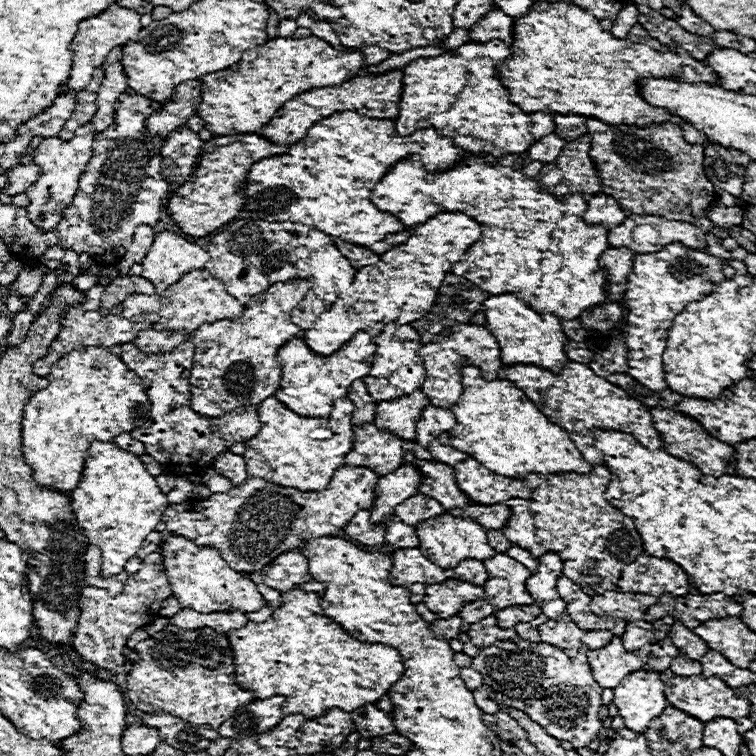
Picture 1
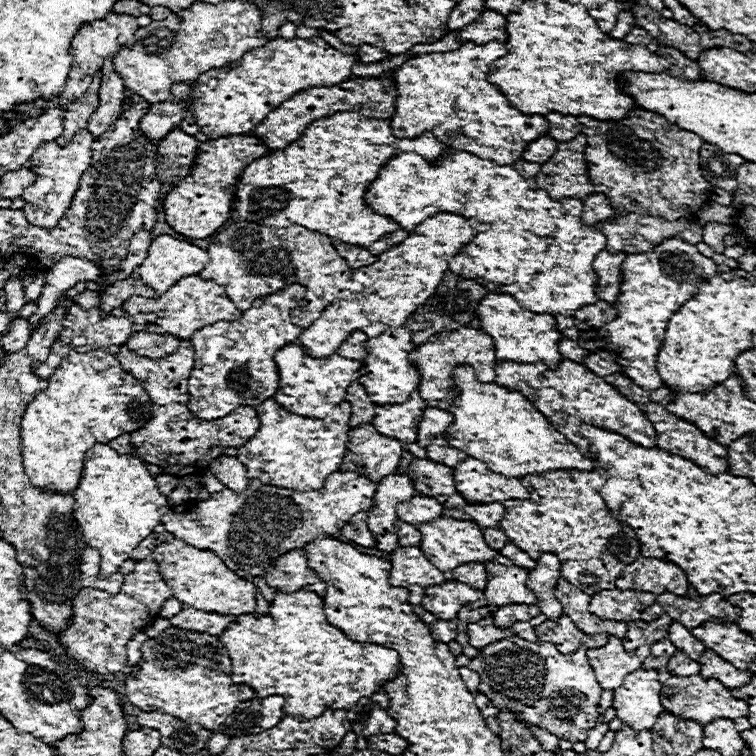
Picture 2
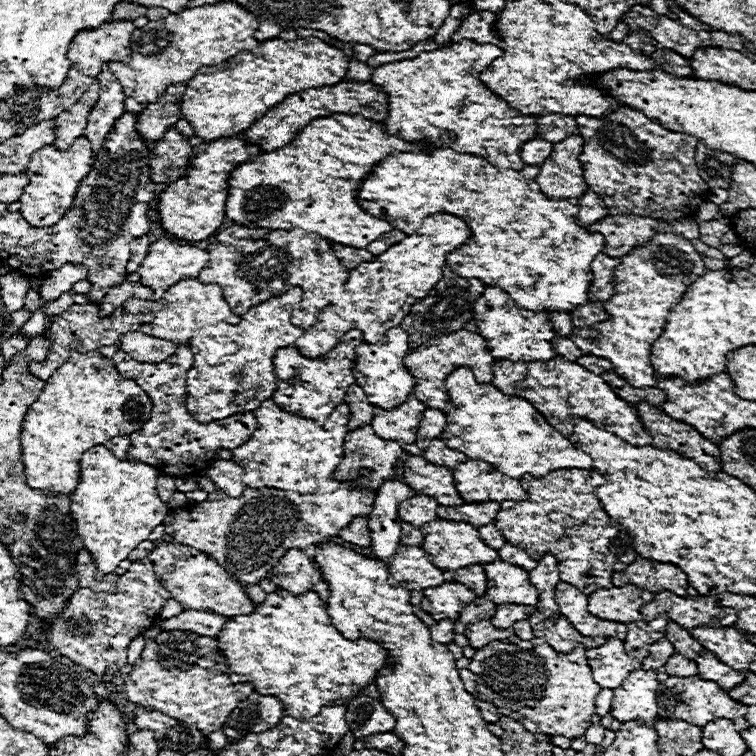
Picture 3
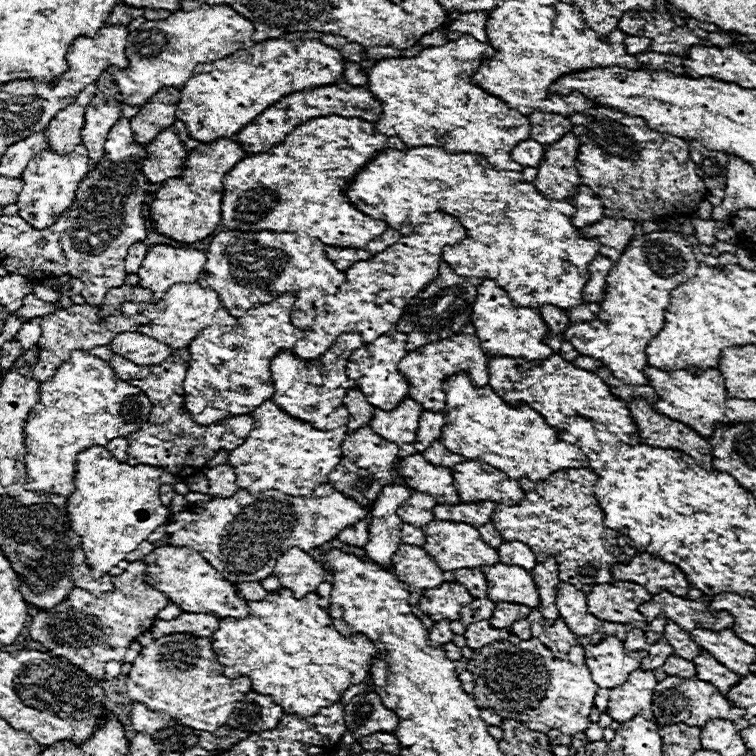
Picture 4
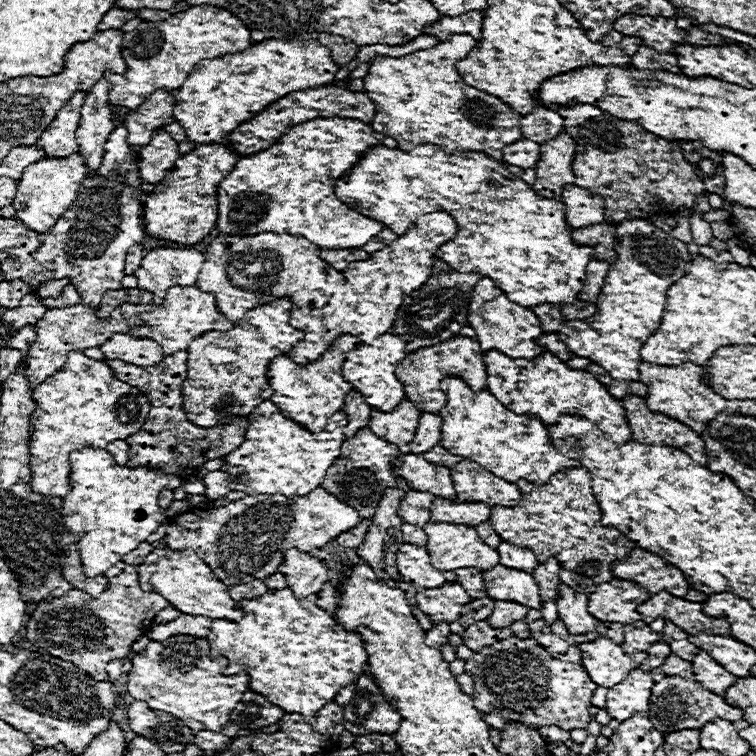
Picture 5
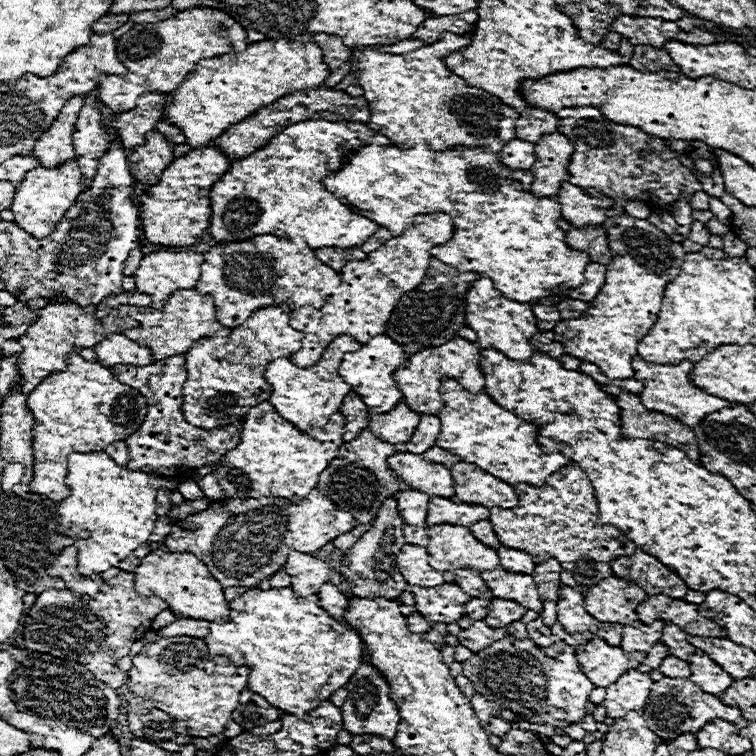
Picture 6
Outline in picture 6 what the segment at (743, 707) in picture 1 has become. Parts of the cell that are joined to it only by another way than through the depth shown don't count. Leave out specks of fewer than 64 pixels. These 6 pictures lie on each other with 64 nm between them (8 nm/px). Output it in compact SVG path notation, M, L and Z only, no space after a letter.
M664 676L662 680L652 684L650 696L648 696L648 706L642 714L642 718L648 722L648 728L664 740L676 738L676 734L686 734L686 732L698 732L706 722L714 718L722 718L728 722L736 722L742 718L742 712L738 708L726 706L720 702L720 698L704 692L698 684L690 682L688 678L668 678Z

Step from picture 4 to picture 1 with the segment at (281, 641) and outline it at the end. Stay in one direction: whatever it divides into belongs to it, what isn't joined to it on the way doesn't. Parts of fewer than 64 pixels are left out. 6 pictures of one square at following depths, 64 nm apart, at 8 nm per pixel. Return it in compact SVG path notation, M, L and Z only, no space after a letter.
M290 590L282 594L282 606L274 610L266 622L248 622L244 628L230 630L226 634L234 652L234 674L246 682L240 686L244 686L244 690L250 690L254 698L260 700L270 696L284 696L286 714L304 714L306 718L318 718L336 706L340 706L340 710L352 712L366 704L376 704L382 696L388 694L392 684L398 682L404 672L402 656L396 648L352 638L338 622L324 614L320 596L314 592Z

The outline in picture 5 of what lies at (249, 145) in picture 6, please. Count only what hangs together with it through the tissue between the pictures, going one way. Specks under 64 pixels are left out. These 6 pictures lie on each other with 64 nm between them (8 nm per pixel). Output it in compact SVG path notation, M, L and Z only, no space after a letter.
M320 86L320 88L310 88L310 90L300 90L300 92L292 92L284 98L280 98L278 102L266 106L266 110L262 110L260 114L256 114L256 118L252 118L252 122L244 122L244 126L238 126L228 138L226 142L242 156L248 154L256 154L262 152L266 148L270 148L280 136L284 136L292 126L302 124L306 120L312 118L354 118L360 122L370 124L372 118L376 116L376 106L374 102L368 98L366 92L352 92L346 86Z

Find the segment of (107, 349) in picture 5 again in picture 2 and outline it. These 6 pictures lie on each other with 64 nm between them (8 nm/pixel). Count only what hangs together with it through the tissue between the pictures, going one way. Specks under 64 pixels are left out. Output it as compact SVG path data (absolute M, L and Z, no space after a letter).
M136 332L126 342L138 354L148 354L150 358L164 358L164 354L172 354L180 344L180 338L168 334L154 334L154 332Z

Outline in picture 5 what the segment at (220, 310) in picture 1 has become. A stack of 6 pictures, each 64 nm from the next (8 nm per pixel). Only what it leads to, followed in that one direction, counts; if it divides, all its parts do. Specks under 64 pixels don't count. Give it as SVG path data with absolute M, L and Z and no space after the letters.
M172 286L162 304L122 304L120 312L124 318L140 316L146 326L132 328L128 334L136 334L138 338L152 338L164 346L164 354L174 354L178 350L186 350L194 338L208 330L230 330L234 324L218 310L216 298L210 292L202 292L198 286Z

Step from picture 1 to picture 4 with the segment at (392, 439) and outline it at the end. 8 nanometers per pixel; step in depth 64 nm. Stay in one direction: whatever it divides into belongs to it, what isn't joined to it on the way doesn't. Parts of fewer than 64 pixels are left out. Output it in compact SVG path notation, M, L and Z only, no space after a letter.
M364 426L346 436L344 458L340 460L340 466L336 466L332 474L328 474L328 482L332 482L332 486L342 490L350 498L358 498L360 504L368 504L368 502L374 504L380 490L394 482L390 472L392 472L394 462L398 460L398 452L400 452L400 446L396 442L384 440L378 434L374 434L370 426Z

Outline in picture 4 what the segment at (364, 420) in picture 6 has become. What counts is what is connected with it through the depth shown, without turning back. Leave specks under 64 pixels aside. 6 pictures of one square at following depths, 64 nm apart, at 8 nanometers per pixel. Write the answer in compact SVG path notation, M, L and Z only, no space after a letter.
M358 388L348 390L348 398L344 398L344 406L348 408L350 418L354 418L354 424L356 424L356 420L368 418L368 416L372 416L372 412L374 412L374 406L366 402L364 394L362 394Z

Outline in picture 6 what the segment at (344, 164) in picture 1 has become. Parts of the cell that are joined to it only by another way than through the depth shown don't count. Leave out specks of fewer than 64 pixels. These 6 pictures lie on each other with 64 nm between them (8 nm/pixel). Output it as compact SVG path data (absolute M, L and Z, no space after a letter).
M306 120L276 134L268 146L248 158L236 160L214 184L212 218L208 234L216 242L240 242L260 234L274 234L288 240L304 240L312 248L360 248L380 224L352 212L324 188L324 178L340 170L348 156L366 144L394 144L360 122Z

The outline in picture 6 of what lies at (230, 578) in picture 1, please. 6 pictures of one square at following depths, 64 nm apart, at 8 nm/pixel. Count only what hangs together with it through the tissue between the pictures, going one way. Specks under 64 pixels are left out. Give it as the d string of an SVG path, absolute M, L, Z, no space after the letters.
M154 550L142 558L140 566L134 568L134 574L136 590L140 590L140 594L156 594L158 598L164 598L168 608L180 618L202 618L208 622L230 620L230 606L224 598L224 588L194 554Z

